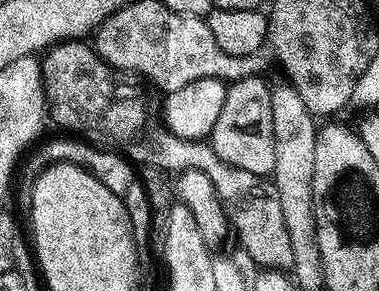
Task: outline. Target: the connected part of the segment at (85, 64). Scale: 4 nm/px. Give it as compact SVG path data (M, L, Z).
M65 39L54 43L43 52L42 58L38 66L49 120L53 119L58 126L65 127L68 133L86 131L108 137L133 164L160 167L169 173L189 169L206 173L220 204L224 206L224 216L234 232L234 239L236 235L240 242L239 250L257 268L279 273L291 268L294 249L290 249L290 233L286 233L284 228L282 205L271 178L246 173L246 169L238 169L222 161L222 157L214 153L211 142L178 137L178 133L164 123L157 92L141 76L119 71L105 63L84 41Z

